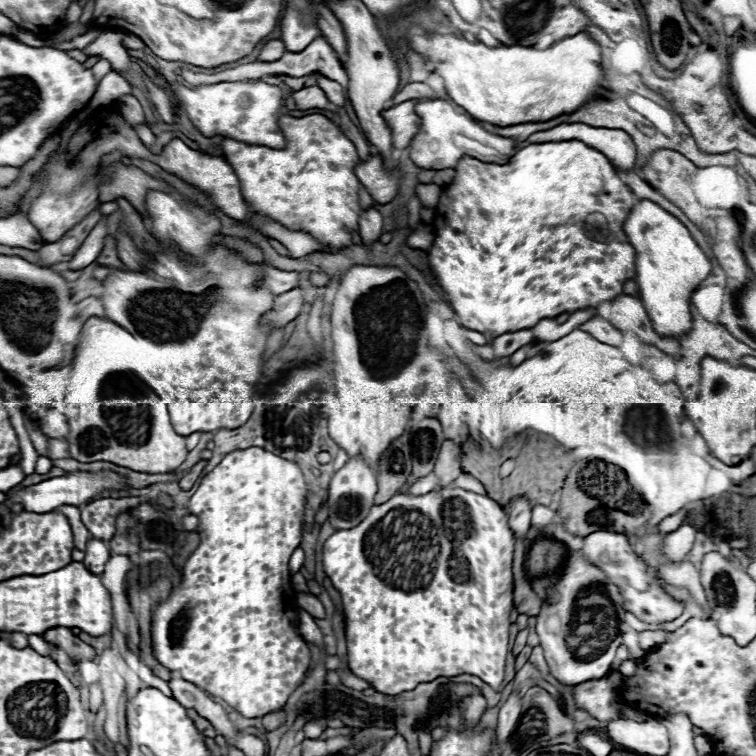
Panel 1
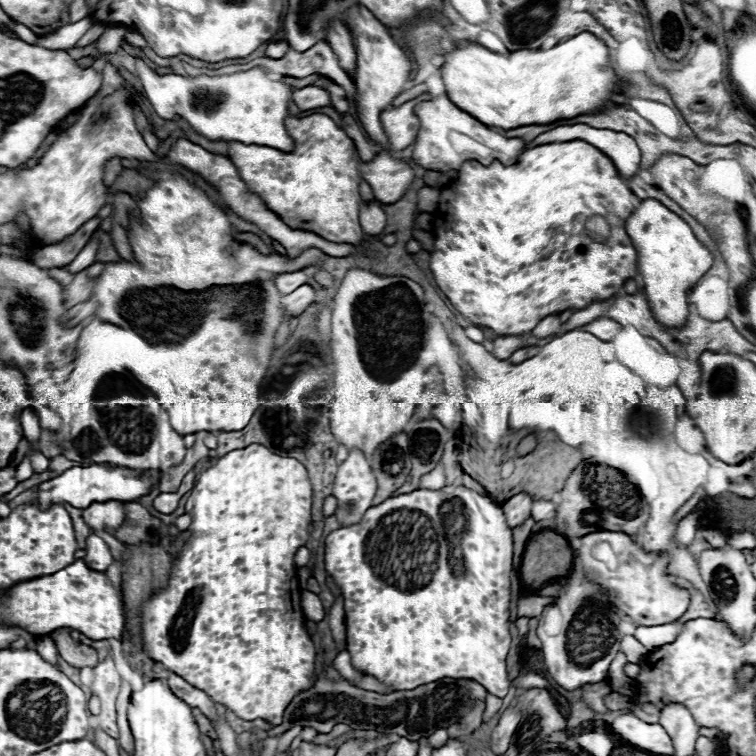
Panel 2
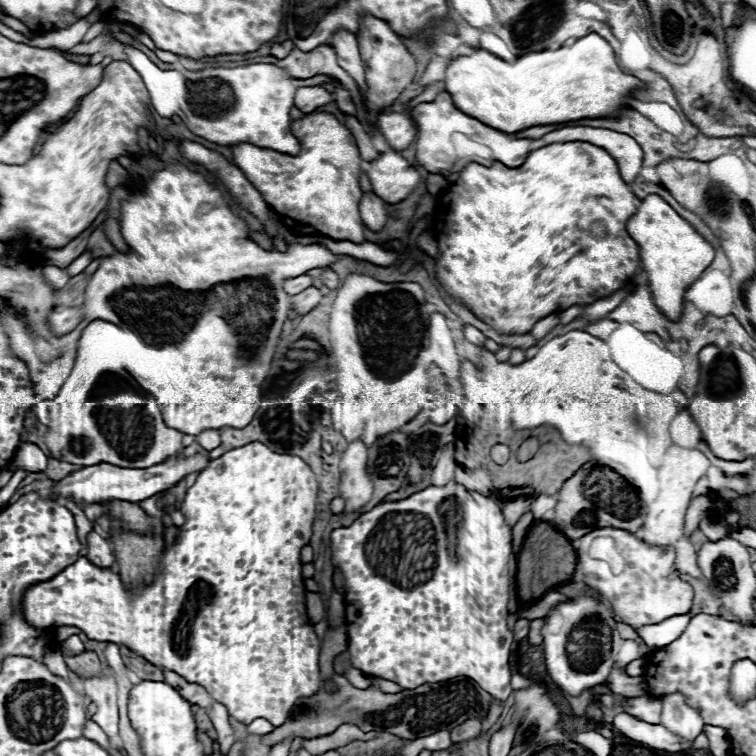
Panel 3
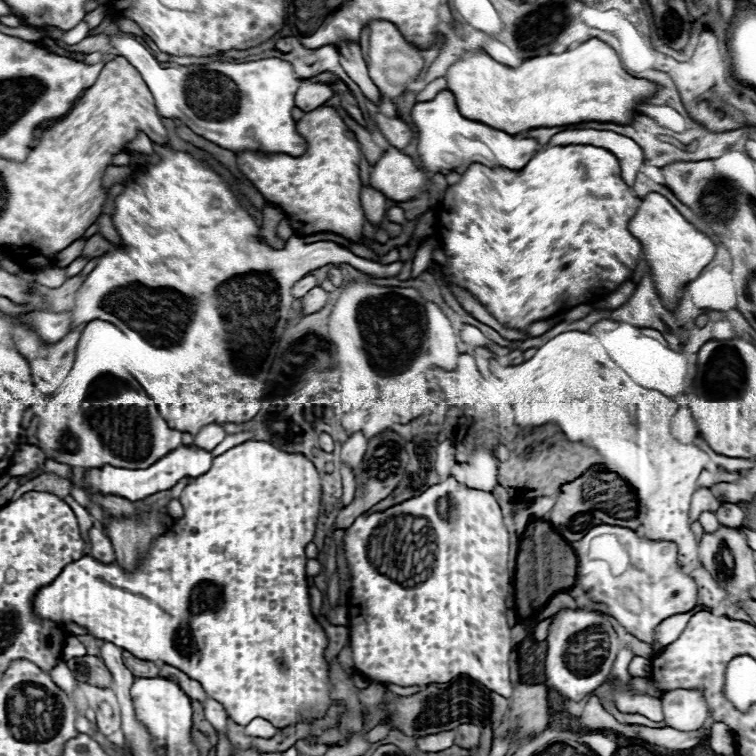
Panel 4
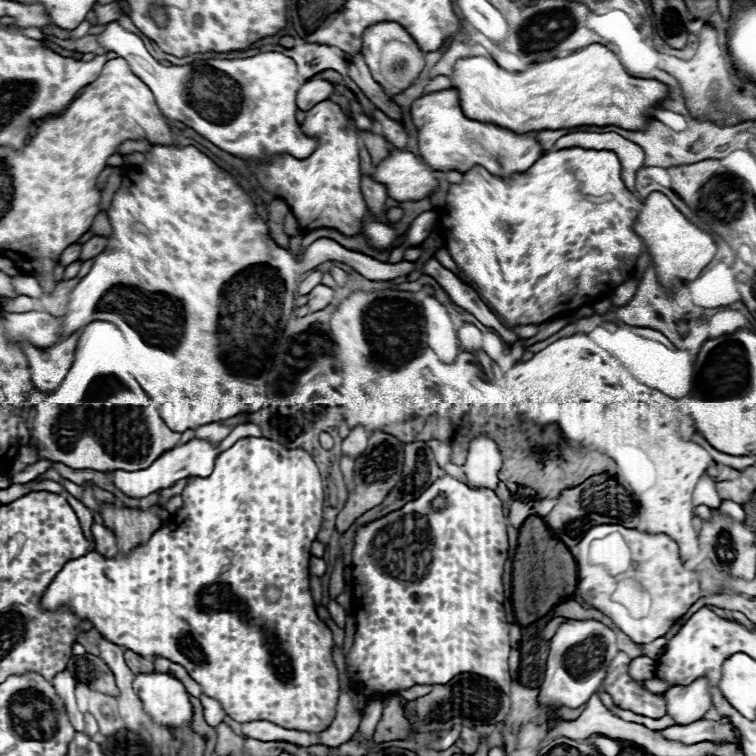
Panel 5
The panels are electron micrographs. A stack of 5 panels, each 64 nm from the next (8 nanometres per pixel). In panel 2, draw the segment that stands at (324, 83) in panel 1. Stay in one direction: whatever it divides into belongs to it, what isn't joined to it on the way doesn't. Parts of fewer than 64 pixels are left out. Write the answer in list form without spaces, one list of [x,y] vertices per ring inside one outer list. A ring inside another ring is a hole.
[[[330,82],[326,90],[330,92],[330,98],[332,98],[332,106],[334,106],[338,112],[348,112],[348,110],[350,110],[350,102],[346,100],[346,92],[344,92],[344,90],[342,90],[338,84]]]

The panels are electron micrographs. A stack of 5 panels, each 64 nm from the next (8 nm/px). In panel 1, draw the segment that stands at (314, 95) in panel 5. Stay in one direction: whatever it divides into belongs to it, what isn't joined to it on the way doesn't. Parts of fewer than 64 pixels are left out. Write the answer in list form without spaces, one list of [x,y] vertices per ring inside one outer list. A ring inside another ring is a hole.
[[[308,86],[302,90],[292,92],[292,98],[296,100],[298,110],[310,110],[310,108],[326,108],[328,106],[328,98],[324,94],[322,88],[318,86]]]

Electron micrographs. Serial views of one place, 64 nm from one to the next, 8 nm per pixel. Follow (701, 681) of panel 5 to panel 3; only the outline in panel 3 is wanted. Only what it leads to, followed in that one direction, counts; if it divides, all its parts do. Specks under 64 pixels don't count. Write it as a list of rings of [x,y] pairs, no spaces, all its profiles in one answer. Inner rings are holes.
[[[680,692],[666,694],[662,700],[662,726],[670,728],[674,734],[682,736],[682,740],[694,742],[698,734],[704,730],[704,720],[700,716],[700,710],[690,706],[686,702],[686,696]]]

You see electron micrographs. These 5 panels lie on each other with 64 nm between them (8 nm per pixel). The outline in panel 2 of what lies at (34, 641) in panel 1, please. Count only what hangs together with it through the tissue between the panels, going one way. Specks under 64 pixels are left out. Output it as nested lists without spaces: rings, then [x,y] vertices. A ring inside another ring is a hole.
[[[42,636],[42,638],[38,640],[36,650],[38,650],[38,654],[40,654],[46,662],[50,662],[54,668],[60,668],[60,666],[58,666],[58,648],[56,648],[54,640],[50,640],[48,636]]]

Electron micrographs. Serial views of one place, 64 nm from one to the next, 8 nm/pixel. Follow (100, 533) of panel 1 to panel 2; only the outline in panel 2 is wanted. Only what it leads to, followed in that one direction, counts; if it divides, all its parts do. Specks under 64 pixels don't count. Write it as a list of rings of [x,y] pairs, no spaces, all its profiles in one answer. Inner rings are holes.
[[[118,500],[94,502],[94,504],[88,506],[88,510],[84,510],[82,518],[86,520],[86,524],[88,524],[92,530],[112,532],[112,530],[116,530],[118,524],[124,520],[122,502],[118,502]]]

